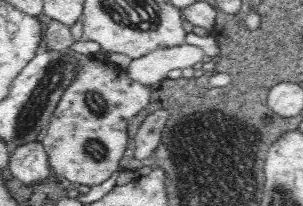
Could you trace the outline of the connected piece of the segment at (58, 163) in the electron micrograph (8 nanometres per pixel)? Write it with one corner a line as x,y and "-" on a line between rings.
66,50
66,52
72,54
74,58
78,58
80,67
78,67
78,73
76,73
76,79
72,81
72,85
68,85
68,89
65,89
64,93
62,93
62,97
60,97
60,101
58,101
58,105
56,105
56,109
46,127
46,136
41,142
47,151
49,166
51,167
52,173
64,176
68,181
71,181
75,185
100,185
100,183
104,183
106,179
110,179
110,177
118,171
120,167
118,163
120,159
122,159
126,145
128,145
128,139
130,139
130,137
128,137
128,121
130,121
134,115
138,115
138,113
150,103
152,88
151,85
142,85
139,81
134,81
131,77
128,77
125,69
120,68
110,61
108,52
100,50
98,53
88,55
80,54
73,50

